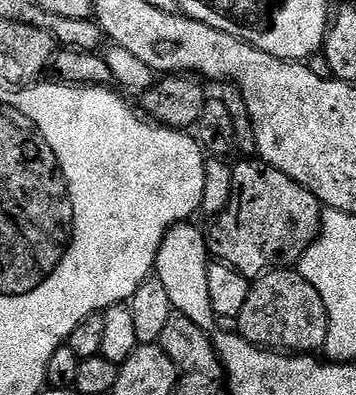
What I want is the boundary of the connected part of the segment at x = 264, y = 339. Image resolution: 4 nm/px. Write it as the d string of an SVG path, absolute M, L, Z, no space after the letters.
M294 268L272 269L254 280L236 323L238 334L243 339L258 347L284 349L289 353L320 352L328 339L328 313L324 299L316 287Z

